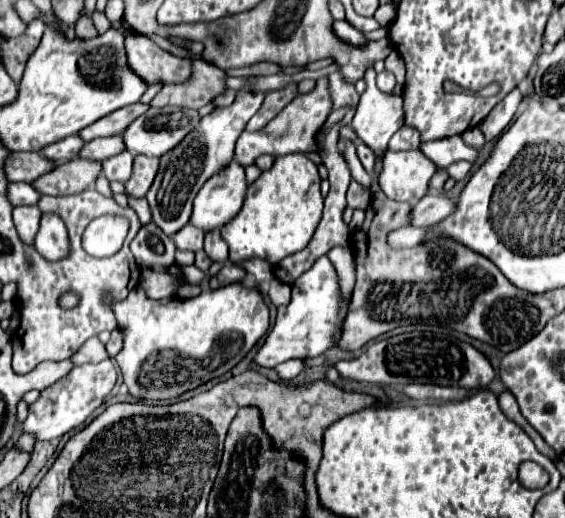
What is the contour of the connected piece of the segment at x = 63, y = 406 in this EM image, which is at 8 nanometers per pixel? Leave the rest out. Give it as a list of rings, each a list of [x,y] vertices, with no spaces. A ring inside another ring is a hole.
[[[110,359],[100,361],[96,365],[86,363],[82,367],[74,367],[64,379],[46,387],[40,393],[38,401],[30,405],[30,415],[24,421],[24,431],[36,433],[38,441],[52,441],[56,437],[62,437],[64,433],[82,425],[94,413],[94,409],[98,409],[104,403],[104,397],[112,391],[114,383],[116,383],[116,367]]]

